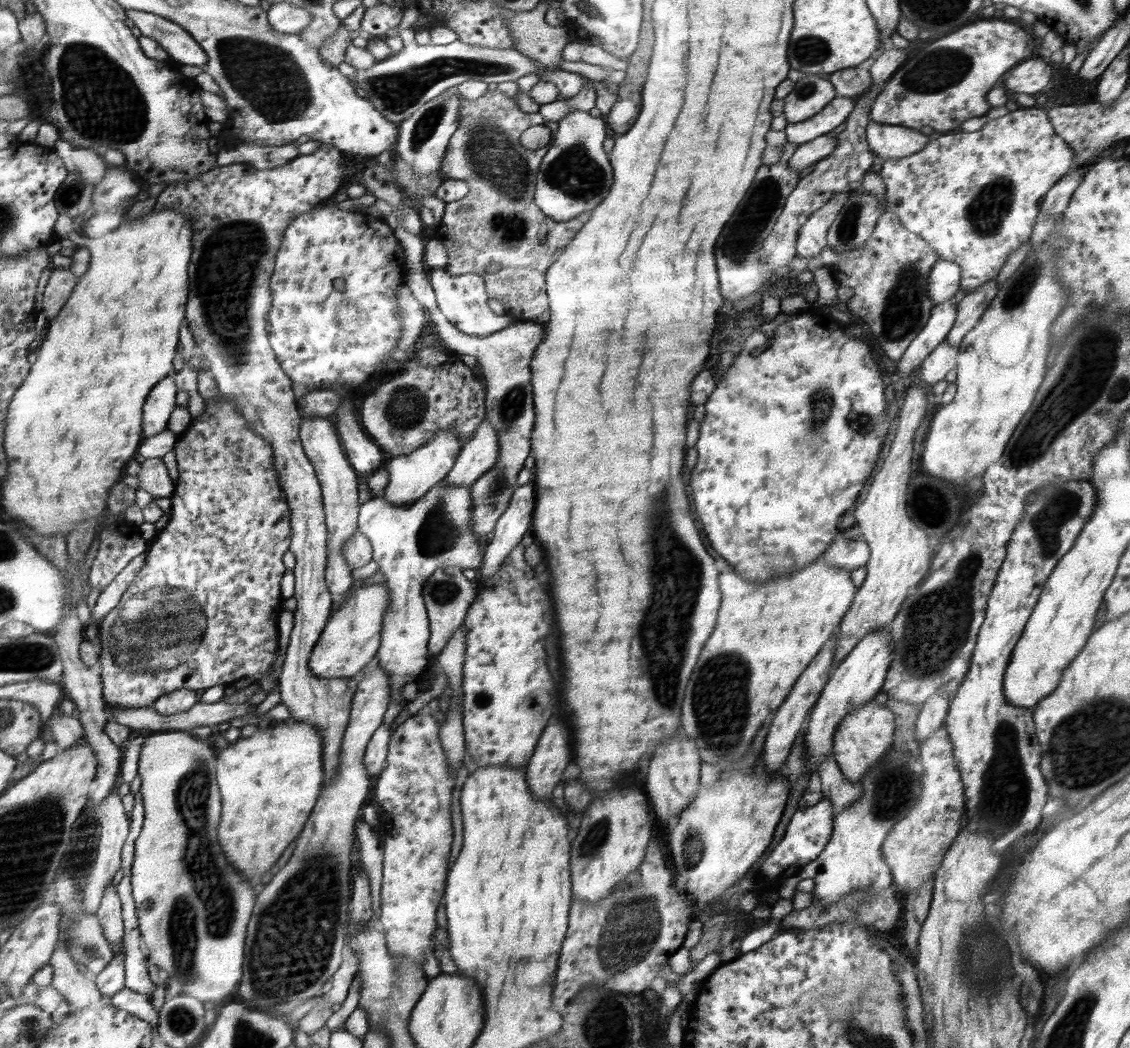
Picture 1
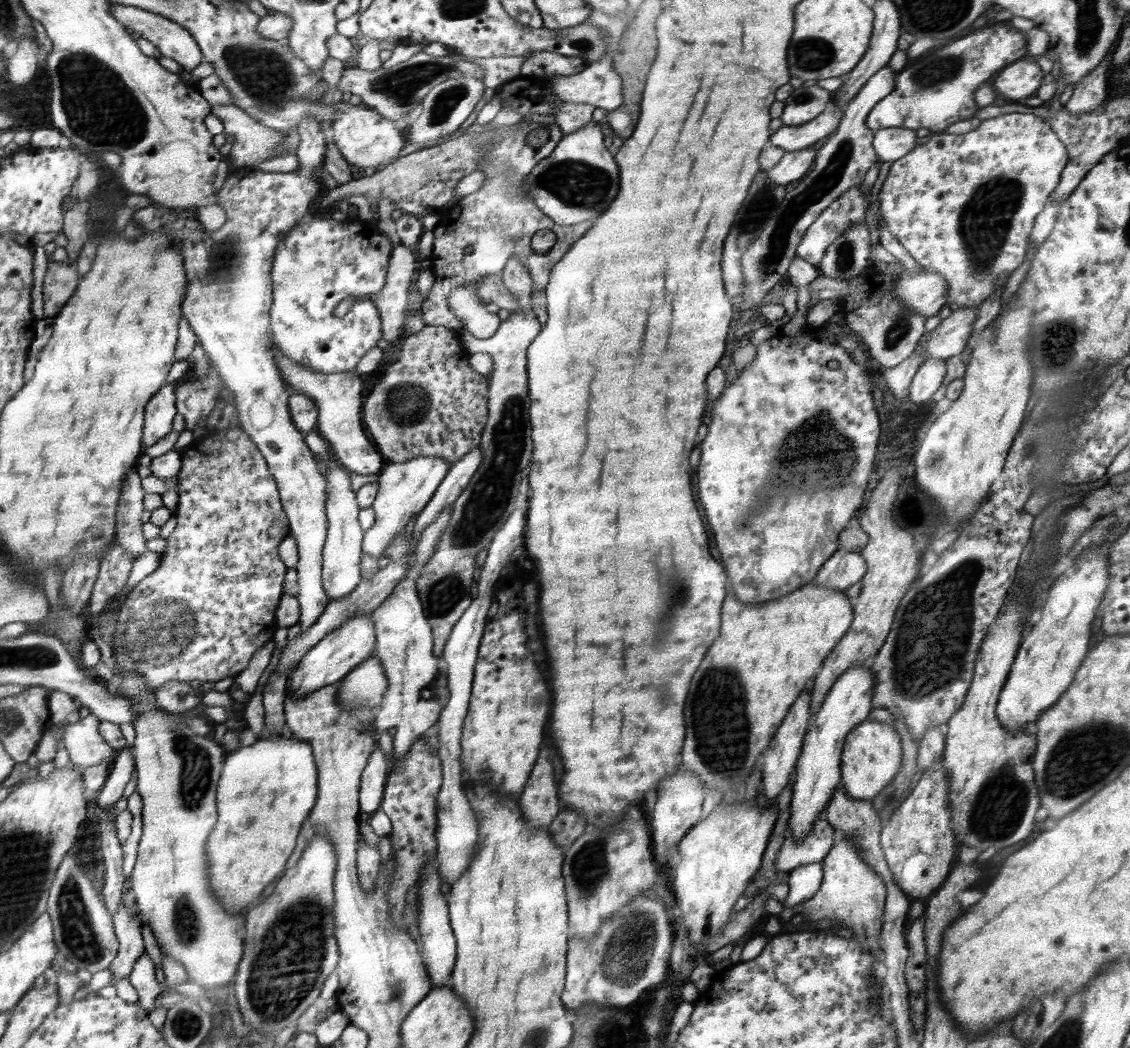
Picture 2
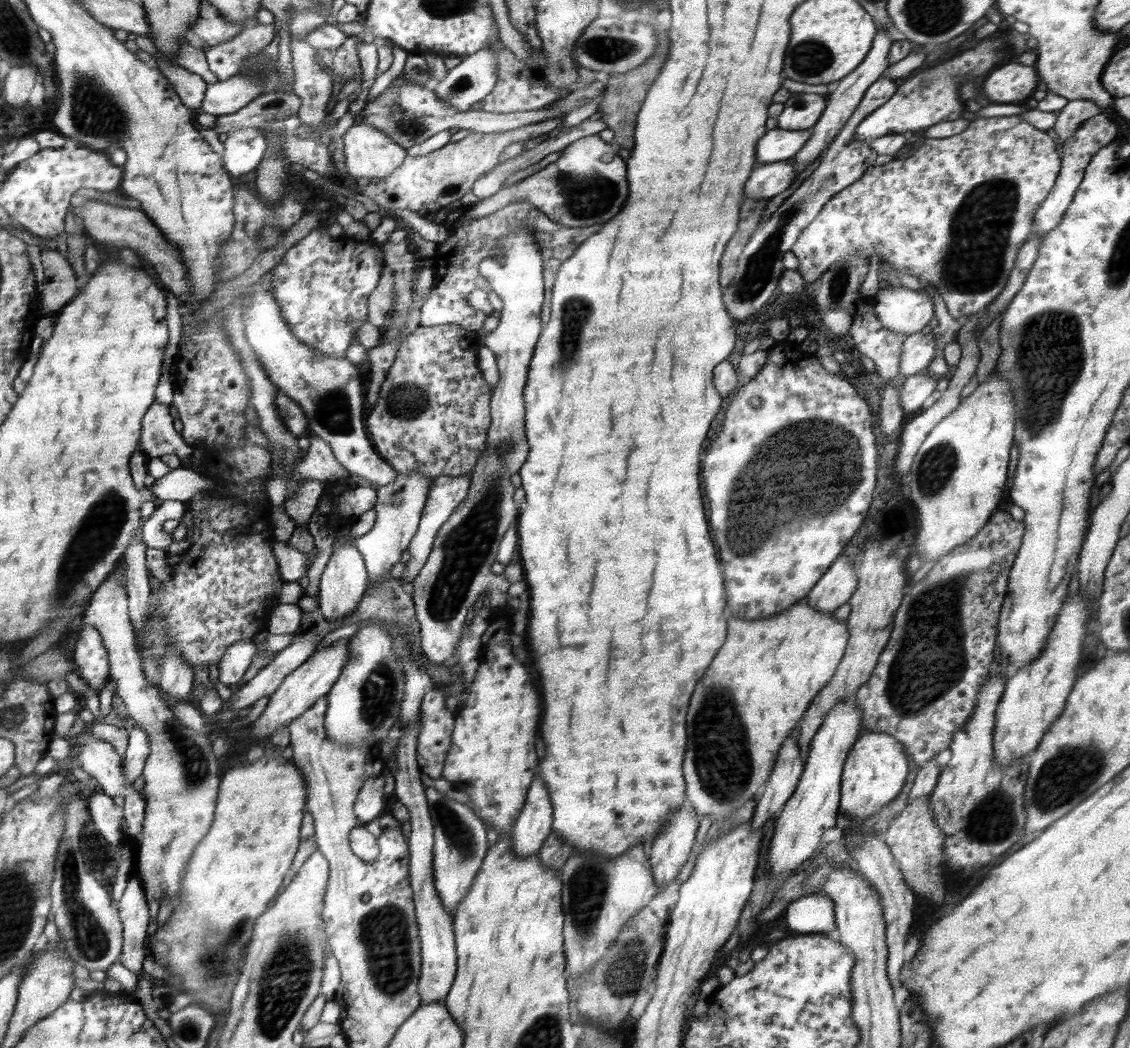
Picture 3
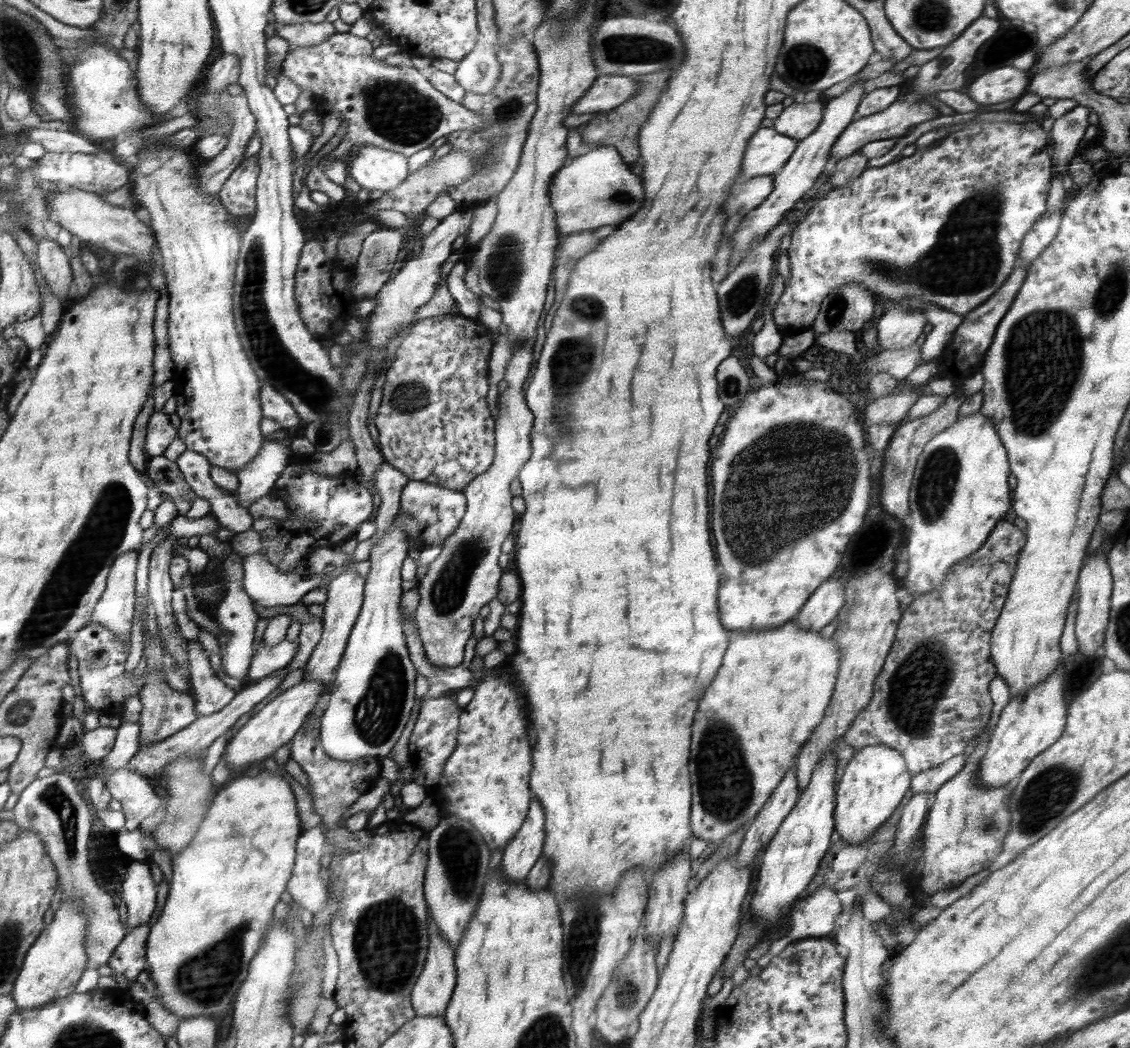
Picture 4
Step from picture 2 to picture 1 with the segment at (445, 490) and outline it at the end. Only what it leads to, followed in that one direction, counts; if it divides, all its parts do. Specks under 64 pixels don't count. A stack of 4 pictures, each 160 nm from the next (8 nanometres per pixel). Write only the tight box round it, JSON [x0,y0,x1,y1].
[445,420,500,486]

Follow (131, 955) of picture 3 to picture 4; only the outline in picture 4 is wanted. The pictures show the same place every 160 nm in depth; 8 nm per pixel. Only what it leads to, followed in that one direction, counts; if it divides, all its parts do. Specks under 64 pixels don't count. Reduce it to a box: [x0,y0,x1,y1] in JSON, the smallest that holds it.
[122,861,157,931]

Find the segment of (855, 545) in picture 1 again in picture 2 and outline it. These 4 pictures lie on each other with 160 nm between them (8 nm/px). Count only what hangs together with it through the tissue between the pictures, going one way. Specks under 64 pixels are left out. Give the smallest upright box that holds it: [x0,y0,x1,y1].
[815,548,867,591]

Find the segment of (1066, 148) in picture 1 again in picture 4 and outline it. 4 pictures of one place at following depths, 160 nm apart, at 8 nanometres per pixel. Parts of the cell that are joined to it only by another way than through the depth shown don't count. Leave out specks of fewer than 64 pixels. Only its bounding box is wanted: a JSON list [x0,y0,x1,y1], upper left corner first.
[773,121,1053,338]

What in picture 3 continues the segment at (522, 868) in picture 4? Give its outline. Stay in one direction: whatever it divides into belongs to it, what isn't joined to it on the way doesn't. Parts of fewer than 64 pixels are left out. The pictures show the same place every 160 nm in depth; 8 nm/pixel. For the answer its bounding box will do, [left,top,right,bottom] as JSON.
[511,778,553,856]

